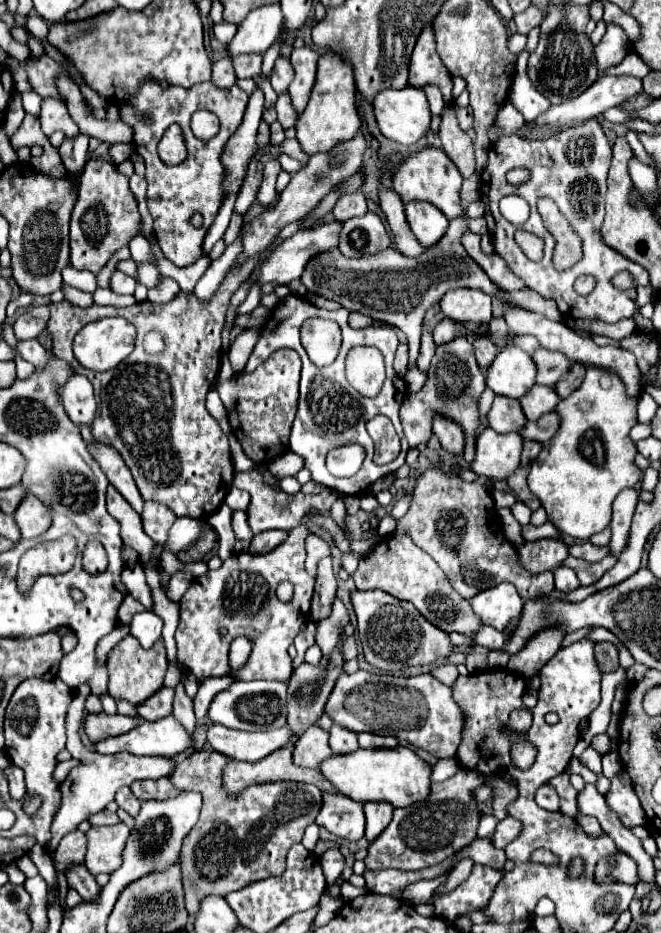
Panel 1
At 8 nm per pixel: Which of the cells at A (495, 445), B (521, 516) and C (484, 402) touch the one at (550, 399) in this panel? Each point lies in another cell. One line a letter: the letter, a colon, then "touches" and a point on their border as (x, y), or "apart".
A: apart
B: apart
C: apart

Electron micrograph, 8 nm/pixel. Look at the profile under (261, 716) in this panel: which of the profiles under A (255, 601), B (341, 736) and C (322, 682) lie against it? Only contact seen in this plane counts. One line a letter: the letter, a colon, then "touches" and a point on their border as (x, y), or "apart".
A: touches (261, 679)
B: apart
C: touches (286, 703)

